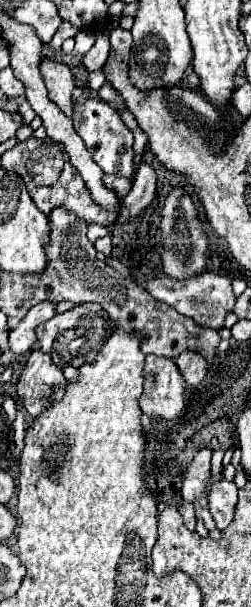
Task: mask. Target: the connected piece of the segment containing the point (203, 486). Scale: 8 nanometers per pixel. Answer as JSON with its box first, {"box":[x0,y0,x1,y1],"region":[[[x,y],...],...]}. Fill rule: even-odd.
{"box":[182,449,216,531],"region":[[[202,449],[194,457],[194,461],[188,467],[188,473],[184,477],[184,485],[182,485],[184,501],[194,505],[196,517],[204,521],[208,531],[216,529],[214,517],[208,509],[208,493],[206,493],[206,489],[210,487],[210,455],[212,455],[210,449]]]}

